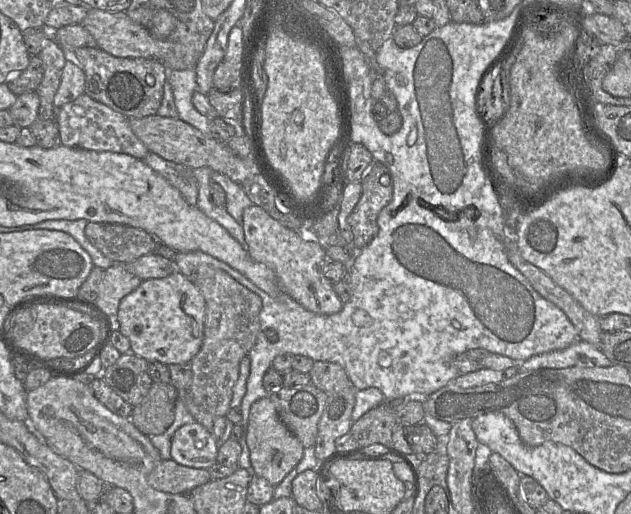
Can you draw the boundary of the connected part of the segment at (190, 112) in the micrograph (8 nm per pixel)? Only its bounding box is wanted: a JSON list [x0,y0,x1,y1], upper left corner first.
[166,69,211,135]

